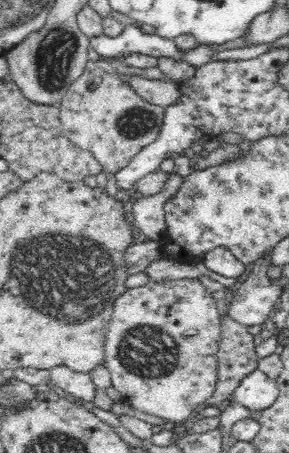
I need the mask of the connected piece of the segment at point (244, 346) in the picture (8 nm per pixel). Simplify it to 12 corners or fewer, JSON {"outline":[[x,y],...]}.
{"outline":[[219,318],[218,376],[210,404],[232,398],[258,366],[253,334]]}

